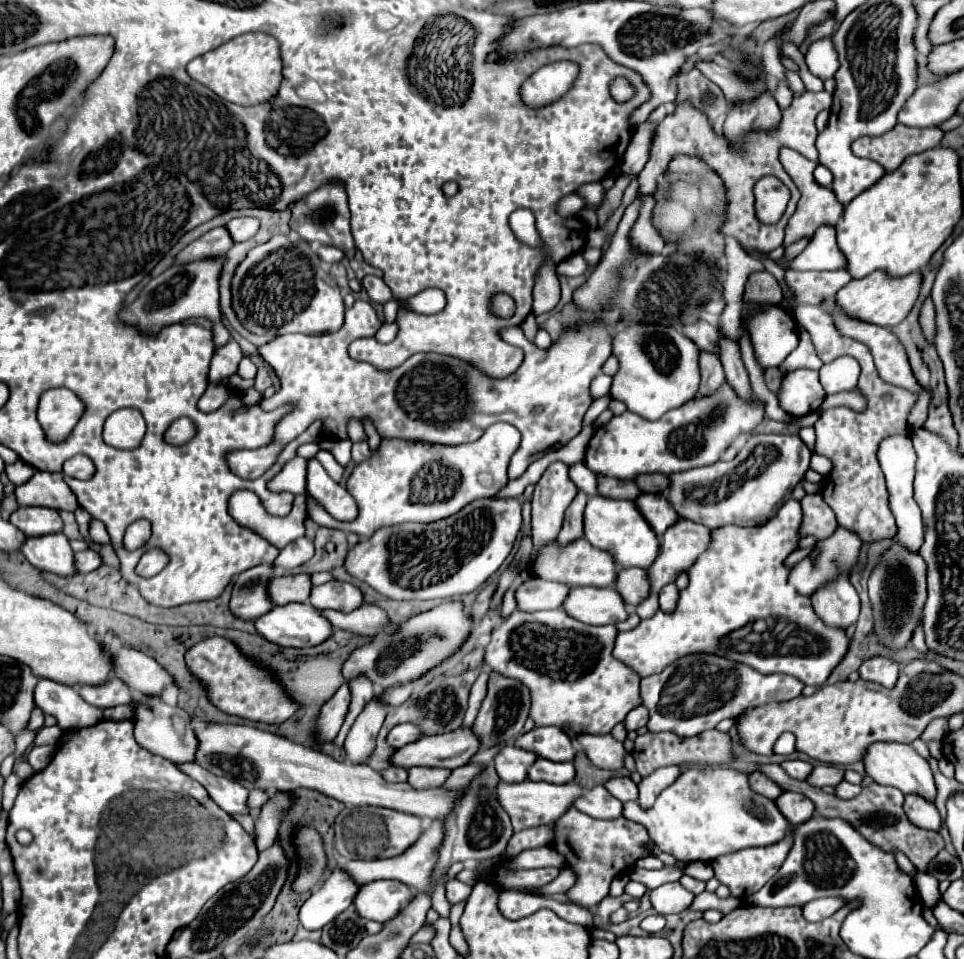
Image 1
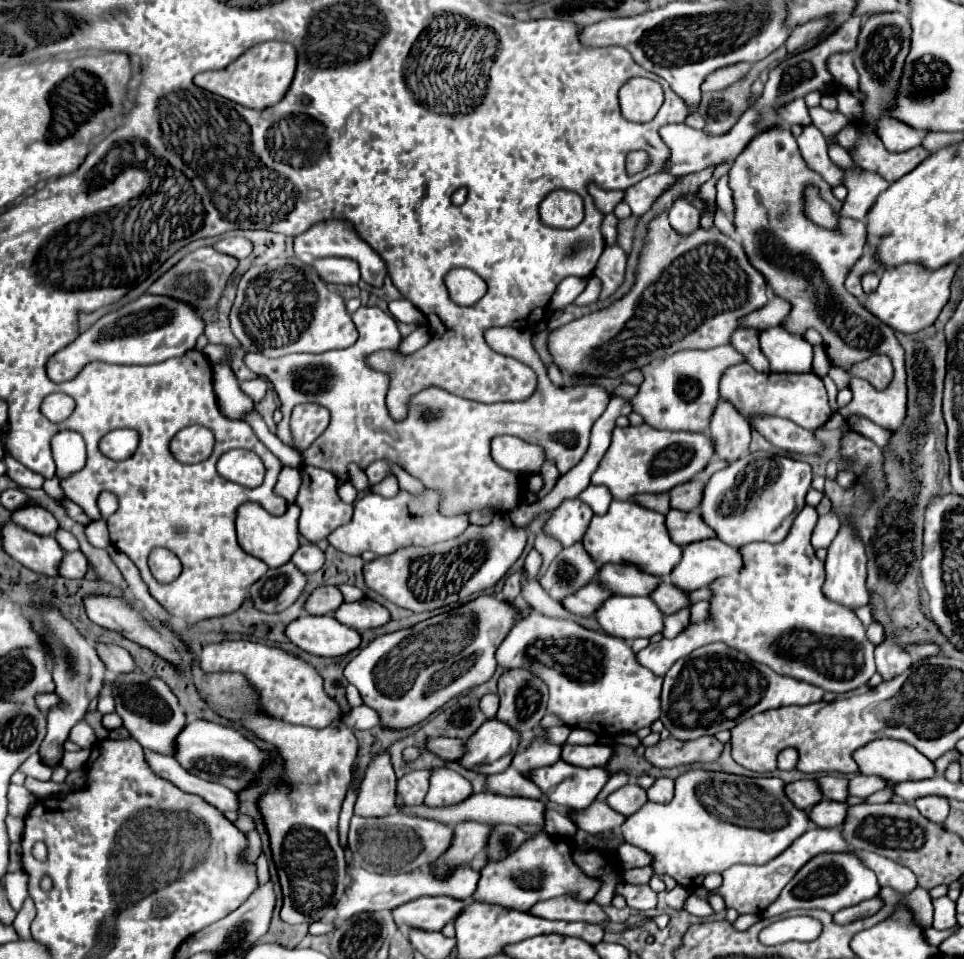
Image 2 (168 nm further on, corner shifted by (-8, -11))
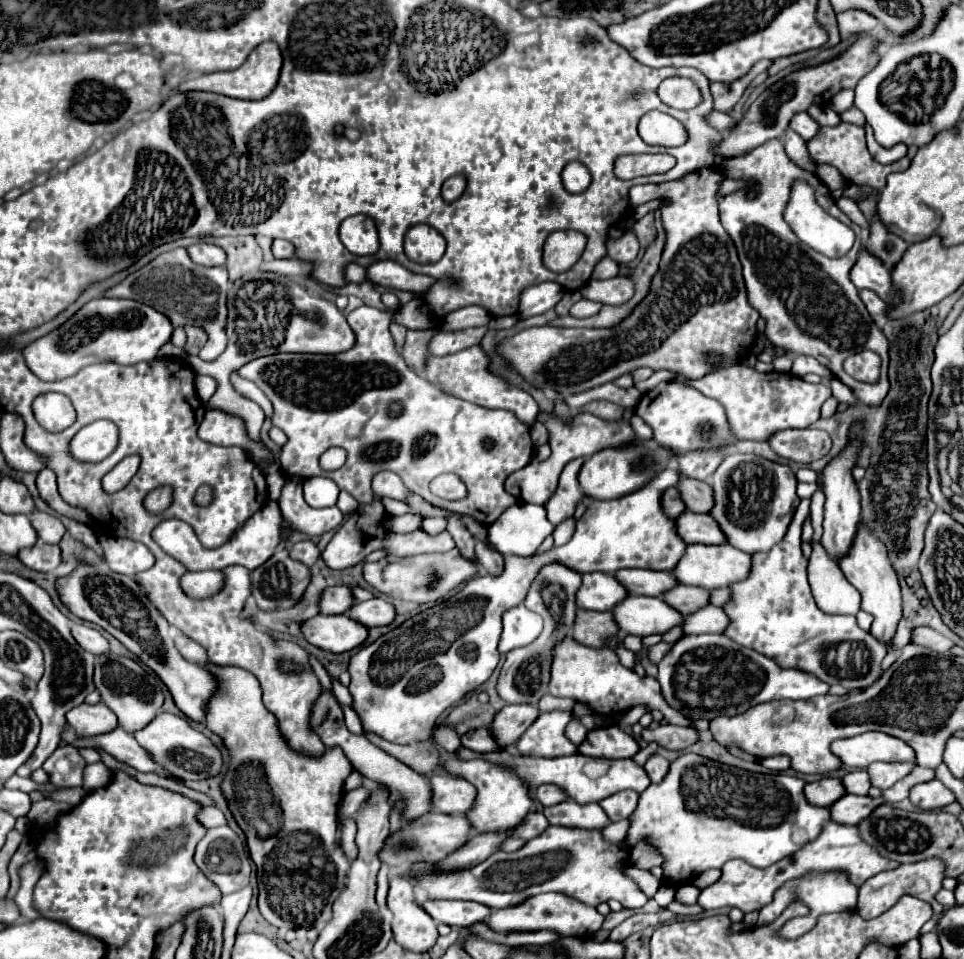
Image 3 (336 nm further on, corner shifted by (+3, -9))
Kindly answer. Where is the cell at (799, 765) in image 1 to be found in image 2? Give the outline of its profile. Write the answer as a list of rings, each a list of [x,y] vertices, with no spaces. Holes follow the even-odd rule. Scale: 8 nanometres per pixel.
[[[820,776],[816,778],[816,784],[820,784],[820,792],[824,792],[824,798],[828,800],[836,800],[836,802],[844,802],[848,792],[846,792],[846,778],[834,778],[834,776]]]

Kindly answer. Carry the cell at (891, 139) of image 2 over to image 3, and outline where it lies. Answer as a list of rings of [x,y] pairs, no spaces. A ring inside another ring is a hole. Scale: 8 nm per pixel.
[[[867,126],[865,130],[867,130],[869,152],[873,154],[873,158],[875,158],[879,164],[893,164],[893,162],[897,162],[901,156],[907,156],[907,146],[905,146],[905,144],[897,144],[897,146],[893,146],[893,148],[883,148],[883,146],[877,144],[877,140],[873,138],[871,126]]]

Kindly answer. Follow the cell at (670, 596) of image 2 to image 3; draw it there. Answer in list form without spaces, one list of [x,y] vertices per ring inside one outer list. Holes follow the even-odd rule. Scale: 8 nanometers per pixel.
[[[677,584],[663,598],[681,614],[689,616],[709,604],[709,590],[701,590],[697,586],[687,586],[687,584]]]

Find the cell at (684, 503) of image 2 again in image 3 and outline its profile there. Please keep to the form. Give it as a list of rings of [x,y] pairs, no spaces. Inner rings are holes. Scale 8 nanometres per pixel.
[[[683,478],[679,484],[679,490],[681,490],[683,502],[691,512],[709,514],[709,510],[713,510],[713,488],[707,482]]]

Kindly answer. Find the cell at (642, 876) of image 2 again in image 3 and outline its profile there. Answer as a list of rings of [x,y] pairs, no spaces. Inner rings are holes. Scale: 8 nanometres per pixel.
[[[641,842],[641,846],[635,846],[631,850],[631,862],[637,868],[649,870],[649,868],[661,864],[661,854],[657,854],[657,850],[653,850],[653,846],[649,846],[649,842]]]

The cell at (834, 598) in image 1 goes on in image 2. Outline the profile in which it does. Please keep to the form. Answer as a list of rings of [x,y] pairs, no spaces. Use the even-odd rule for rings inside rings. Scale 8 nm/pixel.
[[[842,526],[838,536],[834,538],[834,542],[828,548],[828,556],[826,556],[826,580],[822,586],[824,596],[828,596],[828,600],[842,604],[846,608],[850,608],[852,612],[856,612],[858,608],[866,606],[870,600],[870,594],[866,590],[866,554],[864,554],[864,546],[862,542],[852,534],[852,530],[848,526]]]

